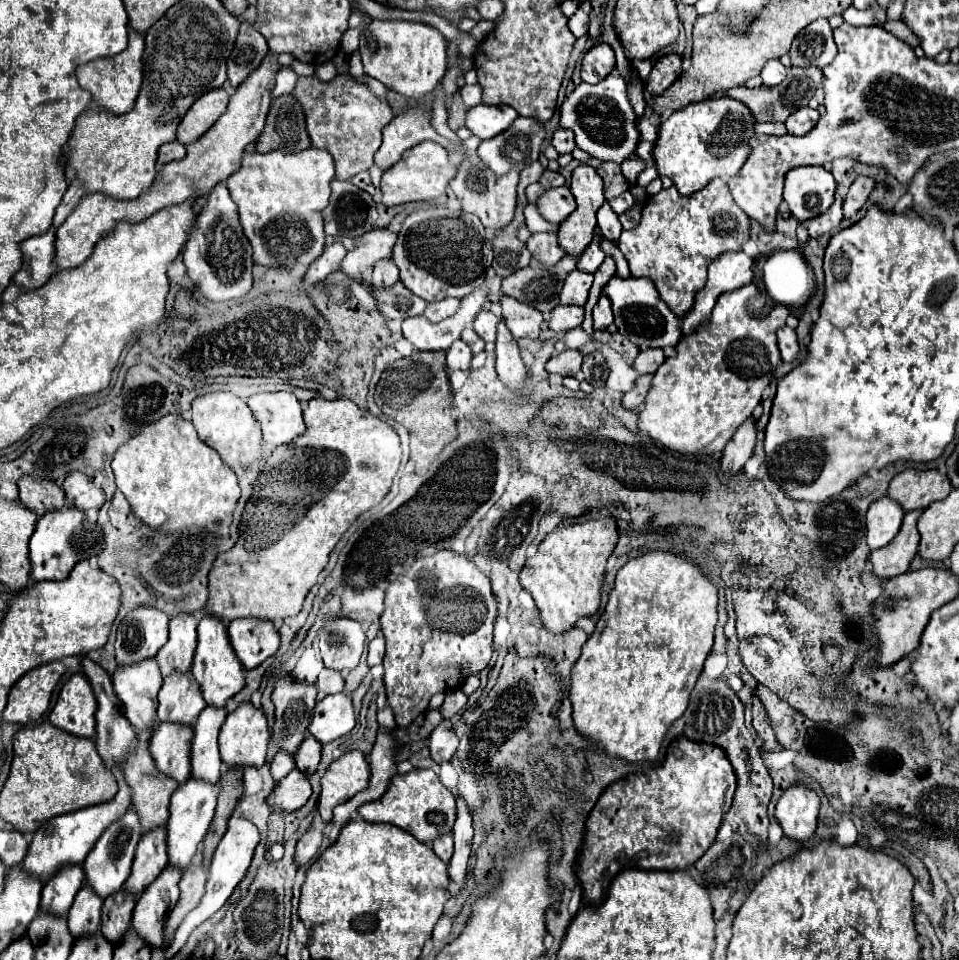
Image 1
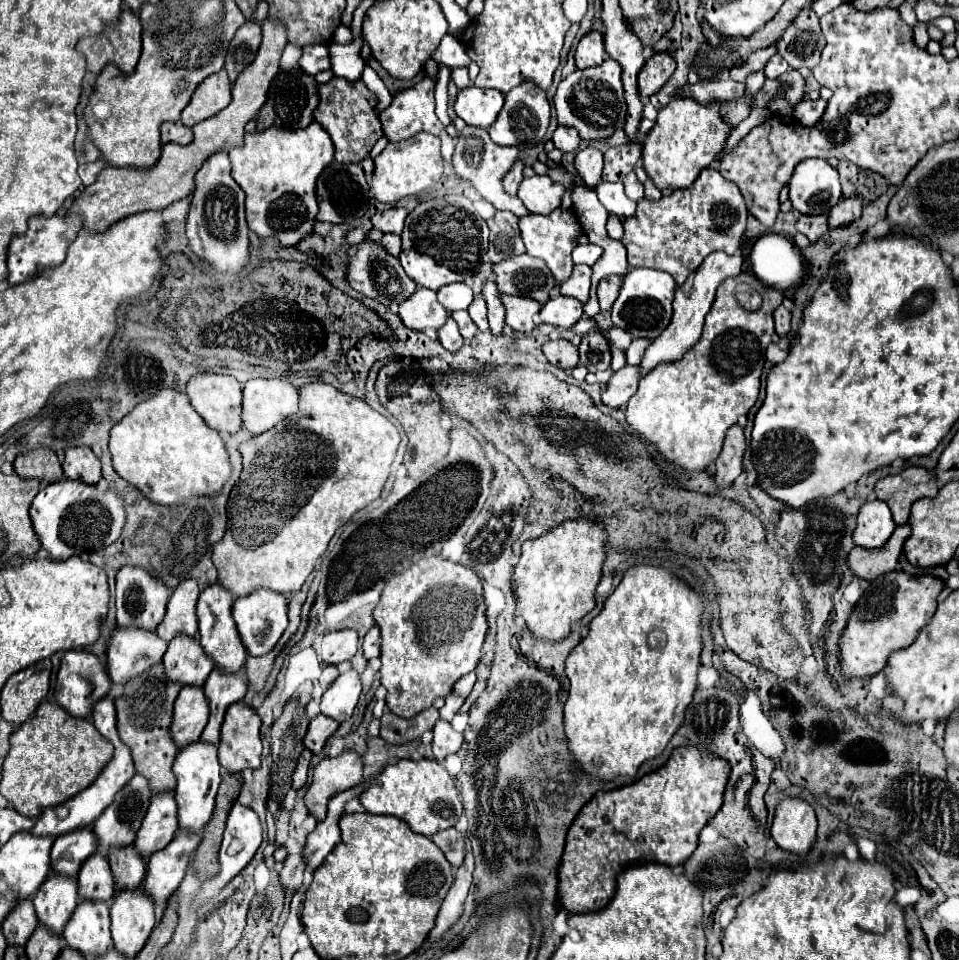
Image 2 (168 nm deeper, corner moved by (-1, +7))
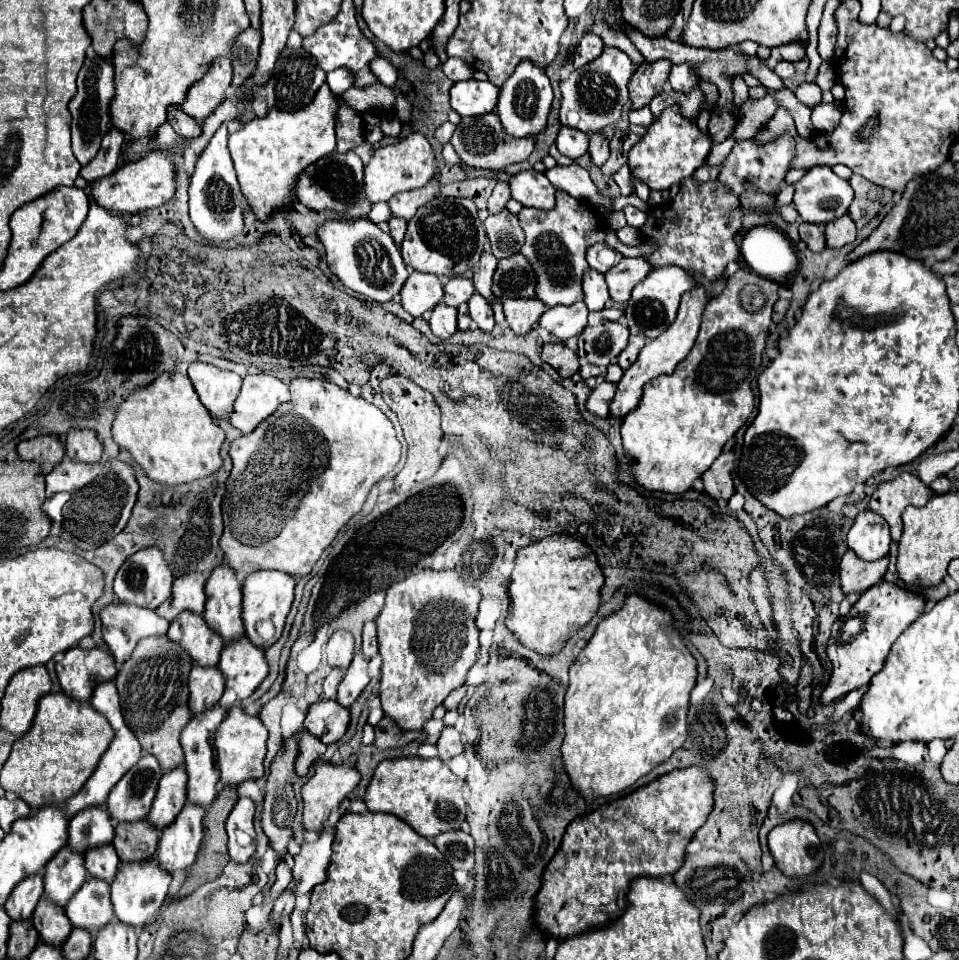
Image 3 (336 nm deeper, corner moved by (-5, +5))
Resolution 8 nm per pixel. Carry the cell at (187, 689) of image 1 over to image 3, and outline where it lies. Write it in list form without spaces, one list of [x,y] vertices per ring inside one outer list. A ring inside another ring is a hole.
[[[178,614],[170,624],[168,638],[178,642],[200,666],[216,666],[224,648],[222,636],[206,624],[204,614]]]

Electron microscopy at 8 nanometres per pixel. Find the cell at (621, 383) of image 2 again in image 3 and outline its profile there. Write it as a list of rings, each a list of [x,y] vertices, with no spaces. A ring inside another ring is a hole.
[[[600,382],[588,396],[586,400],[586,410],[596,414],[598,418],[608,418],[608,406],[610,406],[610,400],[616,392],[616,384],[612,382]]]

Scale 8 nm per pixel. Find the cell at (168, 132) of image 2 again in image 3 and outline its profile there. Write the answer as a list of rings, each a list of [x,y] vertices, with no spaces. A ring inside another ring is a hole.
[[[180,106],[168,108],[168,122],[174,126],[176,134],[180,134],[180,136],[196,138],[202,134],[202,124],[196,122],[196,118],[188,118],[188,114],[184,114]]]

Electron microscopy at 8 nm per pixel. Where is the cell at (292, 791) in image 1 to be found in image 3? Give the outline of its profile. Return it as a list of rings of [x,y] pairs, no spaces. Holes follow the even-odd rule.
[[[302,730],[300,742],[298,742],[298,758],[296,758],[296,772],[298,776],[306,776],[314,760],[318,760],[326,752],[326,744],[320,742],[314,734],[308,734],[308,730]]]

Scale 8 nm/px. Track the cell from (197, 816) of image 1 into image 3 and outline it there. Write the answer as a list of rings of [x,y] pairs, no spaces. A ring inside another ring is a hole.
[[[210,706],[208,710],[194,714],[188,724],[182,730],[180,742],[184,748],[184,756],[186,756],[186,770],[188,770],[188,802],[192,804],[210,804],[216,796],[216,782],[220,778],[220,770],[216,766],[216,758],[214,758],[214,734],[216,728],[220,726],[220,722],[224,720],[226,710],[220,706]]]

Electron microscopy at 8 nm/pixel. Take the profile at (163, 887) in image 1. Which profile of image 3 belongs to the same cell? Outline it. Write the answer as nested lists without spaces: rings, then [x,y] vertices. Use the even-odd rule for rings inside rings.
[[[184,804],[182,812],[176,820],[162,830],[156,858],[164,870],[174,872],[180,868],[192,866],[196,860],[196,852],[204,838],[202,832],[202,818],[206,810],[202,806],[188,806]]]

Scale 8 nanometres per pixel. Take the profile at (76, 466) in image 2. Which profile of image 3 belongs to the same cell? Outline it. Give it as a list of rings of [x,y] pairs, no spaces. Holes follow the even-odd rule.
[[[70,430],[66,438],[66,456],[78,462],[98,462],[102,456],[102,444],[94,430]]]

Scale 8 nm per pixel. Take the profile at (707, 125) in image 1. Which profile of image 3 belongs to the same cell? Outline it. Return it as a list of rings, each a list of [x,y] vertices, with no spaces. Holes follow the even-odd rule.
[[[670,106],[648,126],[648,132],[640,138],[640,142],[630,148],[628,166],[632,170],[632,178],[642,180],[650,190],[668,190],[672,184],[690,178],[694,170],[704,164],[710,150],[710,136],[706,132],[700,132],[696,124],[684,118],[680,114],[680,108]]]

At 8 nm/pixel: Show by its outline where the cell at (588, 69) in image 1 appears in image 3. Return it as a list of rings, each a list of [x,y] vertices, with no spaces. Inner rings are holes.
[[[586,32],[584,38],[580,40],[578,48],[574,50],[574,56],[572,56],[574,58],[574,68],[580,68],[580,66],[592,62],[594,58],[600,56],[602,50],[604,50],[602,38],[596,36],[596,34],[592,34],[592,32]]]

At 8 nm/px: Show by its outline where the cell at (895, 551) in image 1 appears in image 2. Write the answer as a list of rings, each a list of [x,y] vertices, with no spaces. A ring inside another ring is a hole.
[[[902,524],[896,526],[894,534],[890,536],[890,540],[884,544],[884,548],[860,548],[856,546],[850,556],[848,556],[848,566],[850,570],[866,580],[874,580],[876,576],[884,574],[884,572],[892,572],[898,566],[898,558],[902,554],[904,548],[904,540],[908,540],[910,532],[910,524]]]

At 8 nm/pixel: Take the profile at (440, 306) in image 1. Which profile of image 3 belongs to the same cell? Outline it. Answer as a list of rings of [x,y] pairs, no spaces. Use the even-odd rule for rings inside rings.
[[[464,276],[452,278],[452,280],[444,286],[444,302],[446,302],[448,306],[458,308],[462,302],[468,302],[474,292],[476,292],[476,288],[474,288],[474,284],[472,284],[470,278],[464,278]]]

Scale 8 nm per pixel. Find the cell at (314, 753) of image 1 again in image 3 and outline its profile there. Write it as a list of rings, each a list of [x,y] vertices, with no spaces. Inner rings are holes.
[[[320,700],[310,706],[304,728],[318,736],[324,744],[338,742],[348,728],[348,708],[340,706],[334,700]]]

